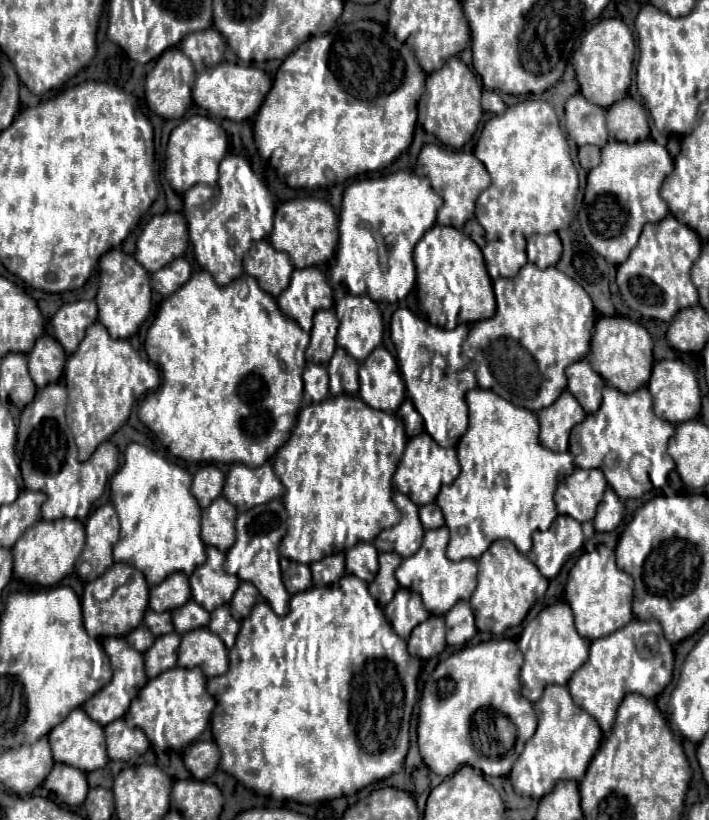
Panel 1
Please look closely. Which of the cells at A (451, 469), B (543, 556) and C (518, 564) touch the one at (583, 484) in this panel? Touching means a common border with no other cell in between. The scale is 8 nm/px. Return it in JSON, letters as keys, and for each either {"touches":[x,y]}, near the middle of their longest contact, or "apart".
{"A":"apart","B":{"touches":[573,518]},"C":"apart"}

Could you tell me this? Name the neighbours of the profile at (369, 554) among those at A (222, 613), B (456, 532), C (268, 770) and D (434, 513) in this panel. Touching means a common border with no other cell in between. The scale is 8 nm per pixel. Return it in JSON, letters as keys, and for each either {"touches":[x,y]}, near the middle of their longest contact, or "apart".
{"A":"apart","B":"apart","C":{"touches":[357,577]},"D":"apart"}

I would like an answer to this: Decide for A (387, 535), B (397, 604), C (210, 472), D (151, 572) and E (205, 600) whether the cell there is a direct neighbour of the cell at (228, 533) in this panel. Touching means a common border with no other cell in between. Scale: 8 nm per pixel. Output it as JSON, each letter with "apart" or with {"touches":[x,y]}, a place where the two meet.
{"A":"apart","B":"apart","C":{"touches":[212,502]},"D":{"touches":[200,529]},"E":{"touches":[217,548]}}

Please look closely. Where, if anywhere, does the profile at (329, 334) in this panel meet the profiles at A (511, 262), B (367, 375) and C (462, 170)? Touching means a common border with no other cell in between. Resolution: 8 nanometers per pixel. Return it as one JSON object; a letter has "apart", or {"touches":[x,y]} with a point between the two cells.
{"A":"apart","B":"apart","C":"apart"}

